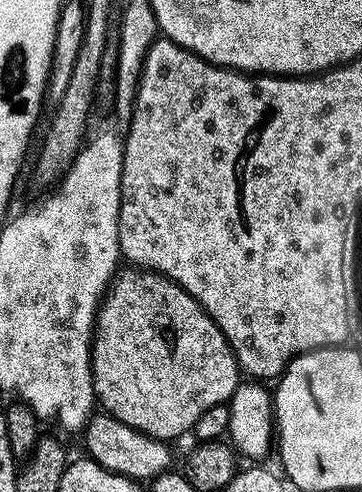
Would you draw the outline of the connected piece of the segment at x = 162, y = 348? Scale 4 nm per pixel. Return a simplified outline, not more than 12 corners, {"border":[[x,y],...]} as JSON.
{"border":[[155,271],[96,312],[96,397],[188,435],[242,372],[222,329]]}

